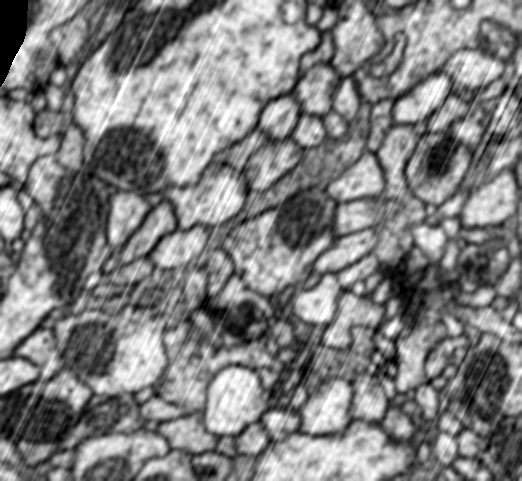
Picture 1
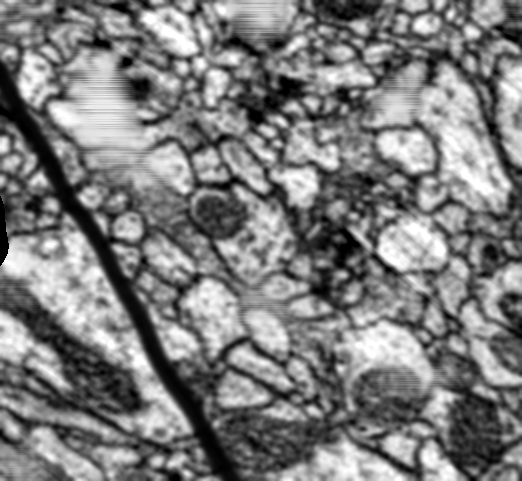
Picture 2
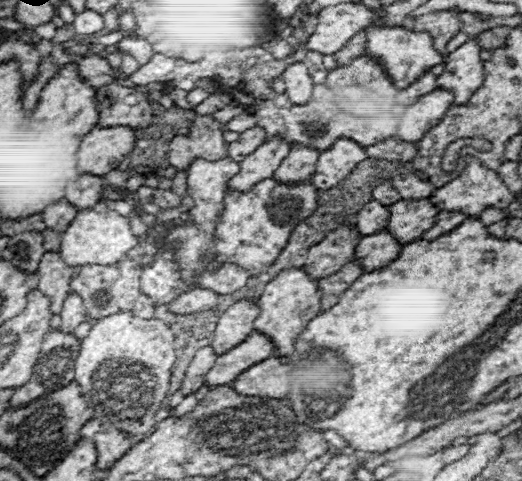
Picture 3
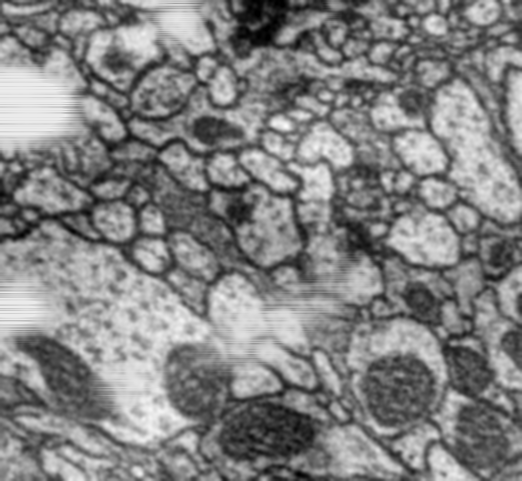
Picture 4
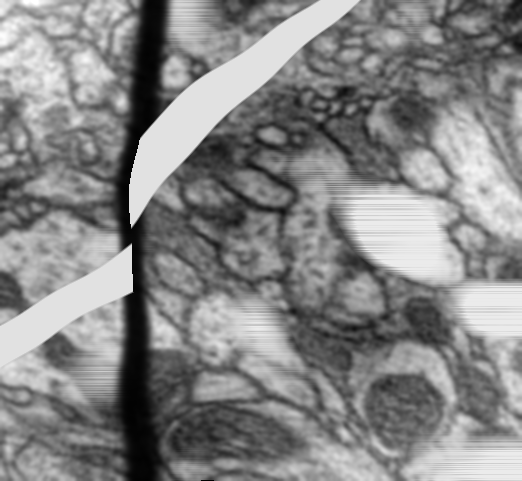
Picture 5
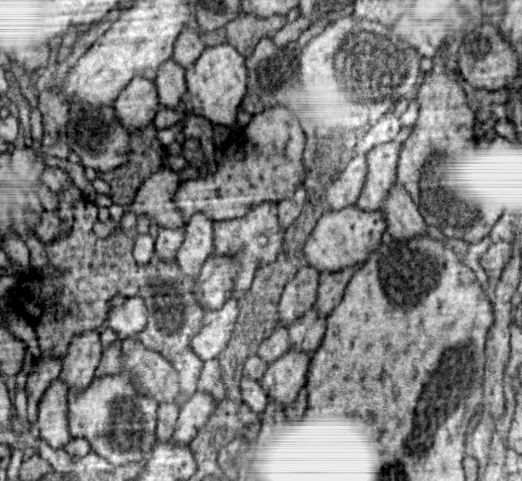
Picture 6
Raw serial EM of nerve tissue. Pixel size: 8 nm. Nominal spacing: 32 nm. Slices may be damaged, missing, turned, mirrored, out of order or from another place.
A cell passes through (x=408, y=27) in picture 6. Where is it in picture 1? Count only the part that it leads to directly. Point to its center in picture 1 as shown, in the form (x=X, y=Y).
(x=42, y=348)

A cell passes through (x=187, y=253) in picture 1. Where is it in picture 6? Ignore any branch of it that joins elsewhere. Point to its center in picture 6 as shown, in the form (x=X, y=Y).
(x=345, y=191)

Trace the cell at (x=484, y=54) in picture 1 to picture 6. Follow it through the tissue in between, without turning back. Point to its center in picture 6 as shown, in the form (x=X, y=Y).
(x=171, y=463)

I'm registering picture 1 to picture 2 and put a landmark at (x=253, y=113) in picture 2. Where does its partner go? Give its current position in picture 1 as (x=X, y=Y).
(x=392, y=269)

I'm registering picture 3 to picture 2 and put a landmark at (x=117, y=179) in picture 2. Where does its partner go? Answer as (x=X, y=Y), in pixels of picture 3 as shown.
(x=388, y=169)

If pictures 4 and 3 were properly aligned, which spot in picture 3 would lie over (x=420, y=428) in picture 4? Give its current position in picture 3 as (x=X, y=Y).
(x=101, y=428)

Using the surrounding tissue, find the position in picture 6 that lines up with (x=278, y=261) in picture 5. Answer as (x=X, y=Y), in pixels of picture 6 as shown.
(x=259, y=211)

